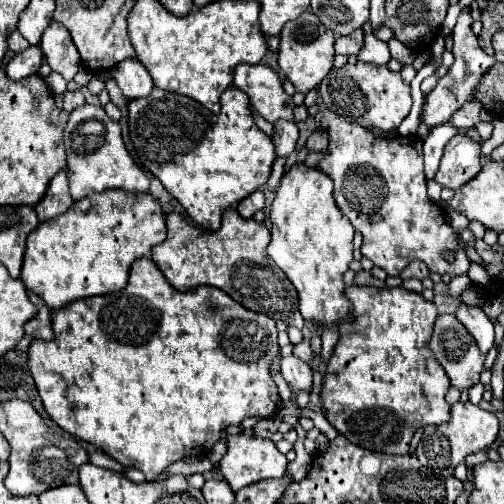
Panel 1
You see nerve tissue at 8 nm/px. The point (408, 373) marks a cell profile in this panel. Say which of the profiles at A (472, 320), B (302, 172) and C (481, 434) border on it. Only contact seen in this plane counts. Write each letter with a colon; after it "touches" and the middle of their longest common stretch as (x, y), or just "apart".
A: apart
B: touches (351, 307)
C: touches (441, 423)

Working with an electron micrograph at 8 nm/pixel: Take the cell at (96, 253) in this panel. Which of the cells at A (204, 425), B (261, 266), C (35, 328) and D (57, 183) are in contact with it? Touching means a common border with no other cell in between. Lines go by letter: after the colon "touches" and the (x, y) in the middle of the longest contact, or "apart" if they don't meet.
A: touches (81, 299)
B: touches (165, 235)
C: touches (41, 298)
D: touches (58, 215)

